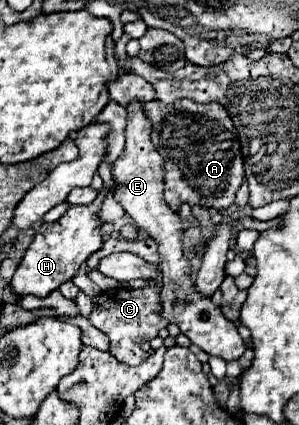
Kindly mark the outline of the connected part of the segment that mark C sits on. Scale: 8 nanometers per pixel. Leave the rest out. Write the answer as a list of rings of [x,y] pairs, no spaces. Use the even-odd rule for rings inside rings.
[[[161,283],[143,287],[143,289],[111,289],[93,297],[93,311],[89,321],[109,337],[109,353],[125,365],[139,365],[149,355],[141,351],[143,341],[157,337],[159,329],[167,327],[167,321],[161,317]]]

